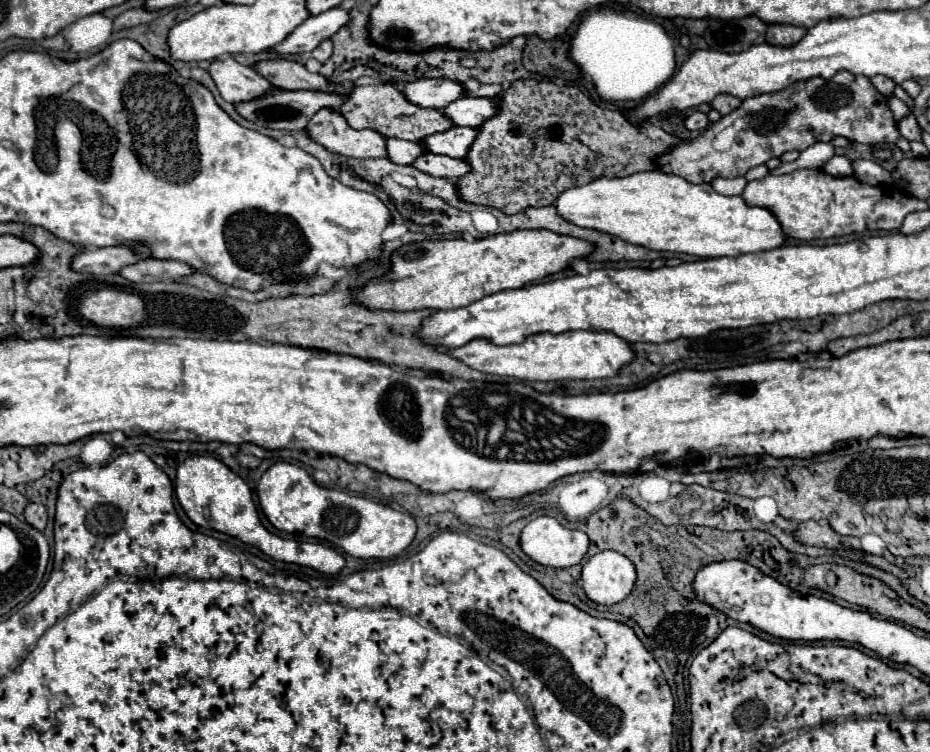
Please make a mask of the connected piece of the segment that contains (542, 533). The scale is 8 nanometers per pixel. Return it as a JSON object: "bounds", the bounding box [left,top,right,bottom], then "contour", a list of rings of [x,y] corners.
{"bounds":[521,516,589,568],"contour":[[[551,516],[531,520],[521,532],[521,550],[541,566],[569,568],[583,560],[589,538],[581,530],[563,528]]]}

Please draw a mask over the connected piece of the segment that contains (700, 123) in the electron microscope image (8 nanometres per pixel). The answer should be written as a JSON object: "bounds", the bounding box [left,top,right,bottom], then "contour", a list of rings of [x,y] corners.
{"bounds":[685,112,709,130],"contour":[[[693,112],[691,116],[685,118],[685,126],[689,130],[705,130],[709,126],[709,120],[707,120],[707,114],[705,112]]]}

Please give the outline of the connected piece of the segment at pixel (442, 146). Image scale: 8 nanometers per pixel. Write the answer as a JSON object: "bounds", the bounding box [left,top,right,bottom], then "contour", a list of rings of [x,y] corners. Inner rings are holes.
{"bounds":[419,128,475,158],"contour":[[[449,128],[447,132],[437,132],[421,140],[419,144],[425,146],[433,154],[443,154],[451,158],[465,158],[471,142],[475,140],[475,128]]]}

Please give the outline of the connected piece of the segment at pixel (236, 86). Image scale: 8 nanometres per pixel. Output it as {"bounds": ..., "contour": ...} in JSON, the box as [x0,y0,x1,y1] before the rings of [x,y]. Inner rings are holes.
{"bounds":[207,56,269,102],"contour":[[[231,56],[225,60],[215,60],[207,68],[215,86],[225,102],[245,102],[263,96],[269,90],[269,82],[255,72],[255,68],[235,62]]]}

